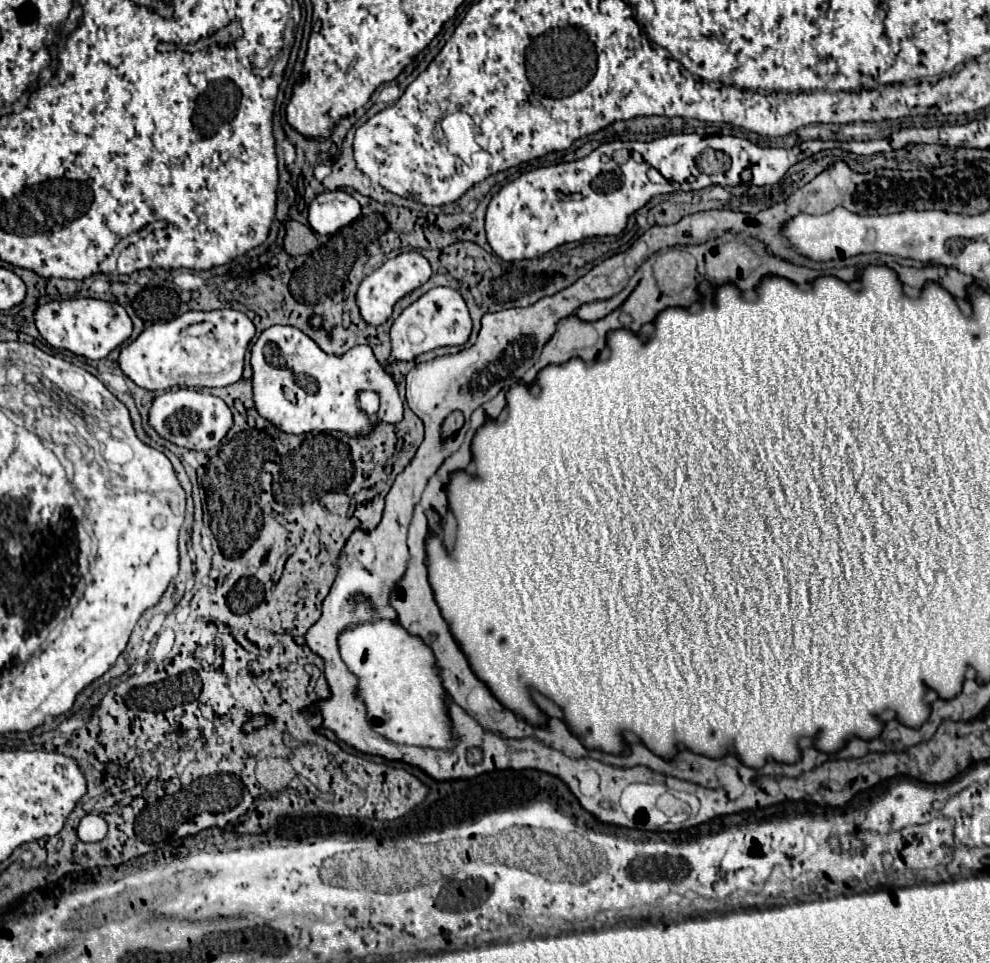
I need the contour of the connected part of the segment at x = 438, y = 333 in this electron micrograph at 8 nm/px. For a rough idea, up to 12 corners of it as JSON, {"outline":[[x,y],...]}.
{"outline":[[433,288],[391,326],[389,362],[471,336],[465,300]]}

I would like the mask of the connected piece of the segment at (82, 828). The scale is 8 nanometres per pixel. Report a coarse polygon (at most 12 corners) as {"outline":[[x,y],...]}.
{"outline":[[87,814],[77,828],[81,842],[99,842],[109,824],[99,814]]}

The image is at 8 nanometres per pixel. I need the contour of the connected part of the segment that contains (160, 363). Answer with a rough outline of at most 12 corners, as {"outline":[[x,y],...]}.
{"outline":[[191,310],[145,328],[119,368],[145,390],[243,376],[255,324]]}

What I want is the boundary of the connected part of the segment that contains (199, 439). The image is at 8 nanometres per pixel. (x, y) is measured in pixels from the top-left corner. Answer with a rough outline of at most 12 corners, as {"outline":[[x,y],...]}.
{"outline":[[179,388],[153,400],[149,424],[181,448],[209,450],[233,420],[221,398]]}

